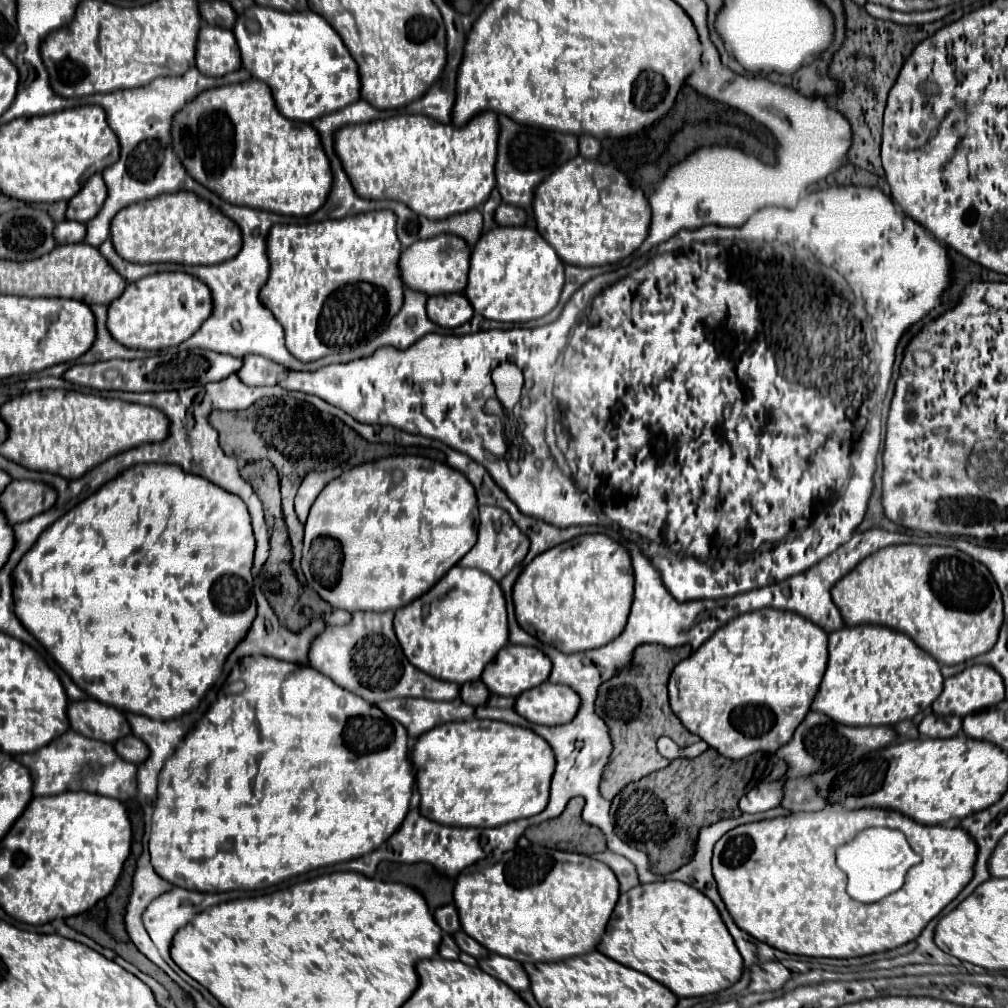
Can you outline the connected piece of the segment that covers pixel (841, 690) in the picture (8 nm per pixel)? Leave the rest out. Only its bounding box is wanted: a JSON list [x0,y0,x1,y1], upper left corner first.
[812,626,942,726]

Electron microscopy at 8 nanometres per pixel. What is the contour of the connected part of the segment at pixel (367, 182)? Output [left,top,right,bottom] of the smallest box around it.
[334,112,498,218]

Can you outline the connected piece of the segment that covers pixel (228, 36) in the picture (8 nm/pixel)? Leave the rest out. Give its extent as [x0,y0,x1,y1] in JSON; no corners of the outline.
[196,24,240,76]

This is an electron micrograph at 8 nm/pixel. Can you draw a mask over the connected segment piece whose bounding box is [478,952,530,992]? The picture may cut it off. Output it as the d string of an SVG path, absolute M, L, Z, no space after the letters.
M490 952L488 958L478 960L478 966L486 974L490 974L490 976L502 980L504 984L508 984L514 992L522 992L522 990L528 990L530 988L528 986L530 978L524 972L522 964L518 964L516 960L510 960L510 958L504 958L504 956L498 956L498 954L492 954Z

